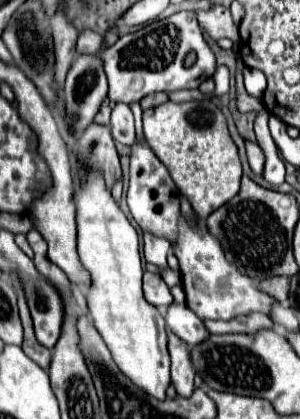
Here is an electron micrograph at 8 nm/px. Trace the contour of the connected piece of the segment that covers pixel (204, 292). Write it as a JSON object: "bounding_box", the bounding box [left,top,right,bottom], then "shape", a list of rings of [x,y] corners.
{"bounding_box":[173,218,275,320],"shape":[[[181,218],[179,226],[179,240],[173,246],[175,256],[181,264],[181,276],[183,276],[183,288],[187,294],[187,306],[199,314],[201,320],[231,320],[239,314],[249,312],[263,312],[269,314],[271,304],[275,302],[269,294],[263,294],[255,288],[253,278],[245,278],[245,274],[237,272],[233,264],[225,260],[221,254],[221,246],[217,238],[213,238],[205,226],[191,228],[185,218]]]}

